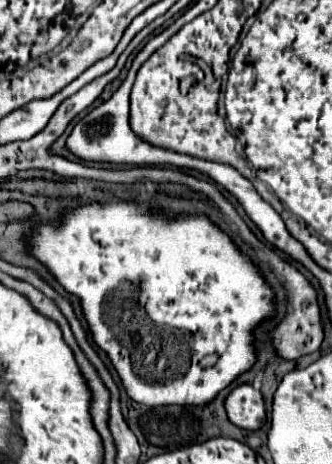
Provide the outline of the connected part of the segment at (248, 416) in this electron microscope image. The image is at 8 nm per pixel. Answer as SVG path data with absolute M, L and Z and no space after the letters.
M242 384L230 392L226 398L226 412L230 422L244 430L260 430L266 424L262 394L250 384Z

